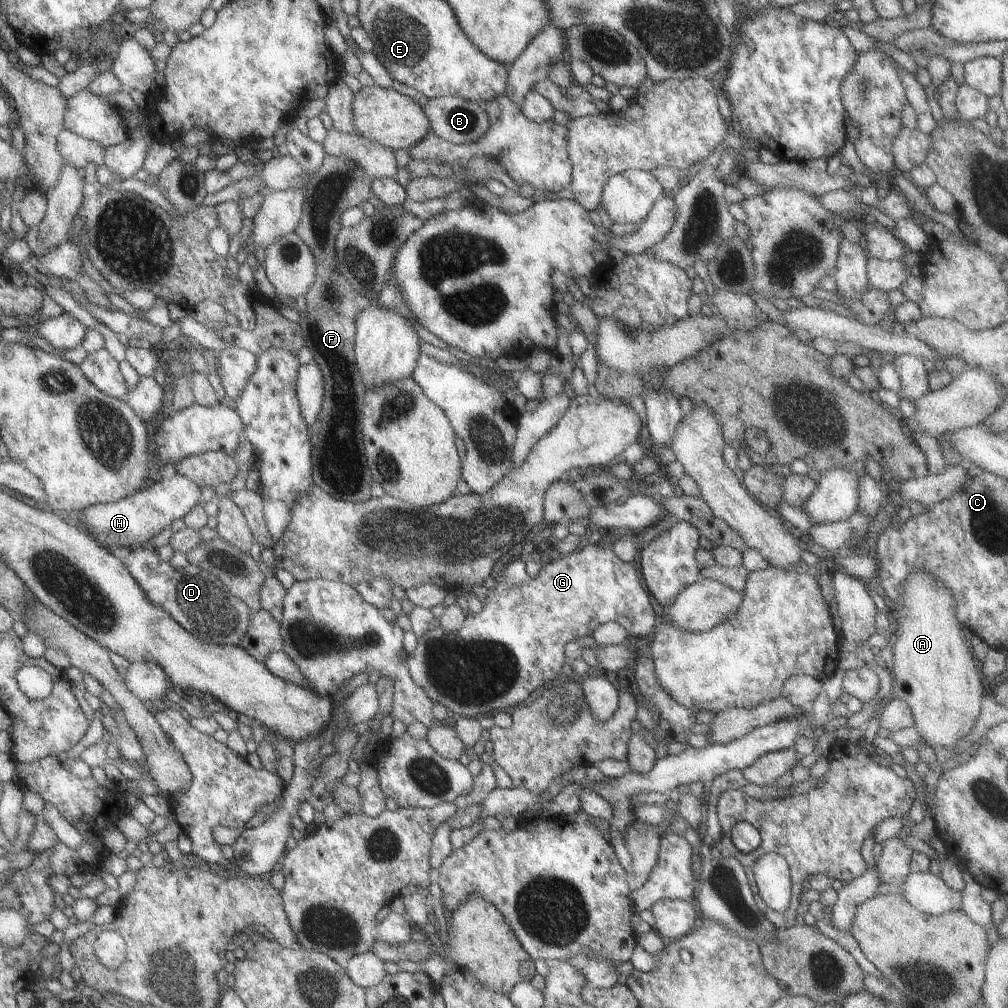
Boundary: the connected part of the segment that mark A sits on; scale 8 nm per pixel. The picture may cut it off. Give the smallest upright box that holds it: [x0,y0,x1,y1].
[889,571,988,750]

